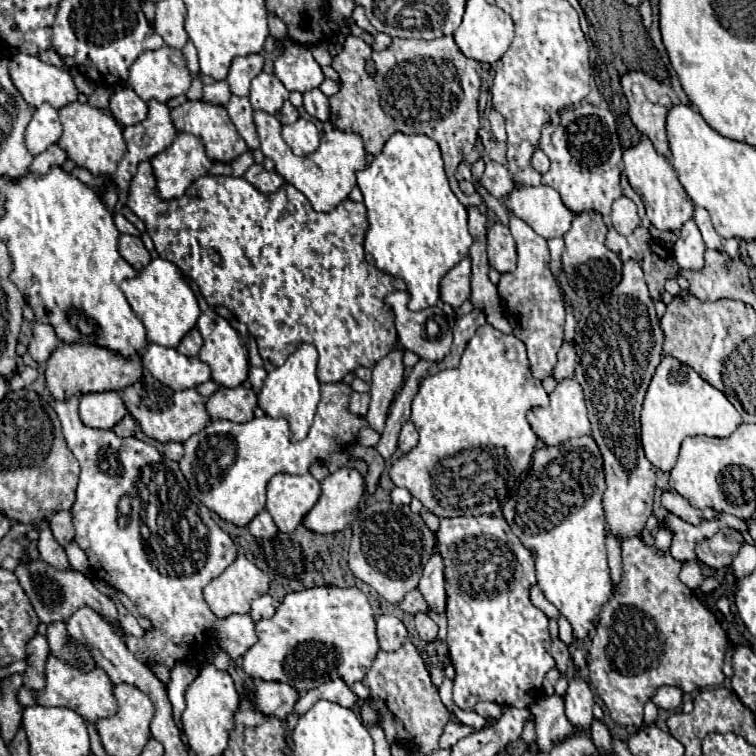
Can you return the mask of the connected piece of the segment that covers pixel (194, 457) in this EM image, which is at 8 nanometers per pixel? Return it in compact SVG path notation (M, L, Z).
M323 383L315 423L311 425L309 435L297 443L289 441L291 433L287 421L275 421L269 415L247 423L215 421L207 425L183 443L185 455L179 461L193 495L221 519L237 527L247 527L251 519L265 509L265 487L273 475L305 475L311 463L323 463L331 453L355 441L355 433L365 427L367 421L347 411L349 395L349 385Z

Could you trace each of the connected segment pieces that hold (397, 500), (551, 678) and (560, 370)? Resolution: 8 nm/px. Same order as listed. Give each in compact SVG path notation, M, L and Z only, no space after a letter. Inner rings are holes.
M395 487L391 491L391 501L395 505L409 505L411 503L411 493L407 489L401 489L401 487Z
M556 667L551 669L543 680L543 691L546 695L552 695L554 693L554 686L560 678L560 672Z
M563 343L557 357L559 357L559 361L555 365L553 375L555 375L555 381L559 383L559 381L563 381L563 377L573 377L573 373L575 373L575 349L573 349L573 345Z

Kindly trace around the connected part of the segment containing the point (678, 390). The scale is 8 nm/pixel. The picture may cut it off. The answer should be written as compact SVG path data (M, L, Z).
M663 357L645 395L643 411L641 411L641 443L645 449L645 457L653 467L661 471L671 471L679 445L685 437L691 435L707 435L707 437L729 437L741 423L741 415L729 403L729 399L703 381L695 369L683 365L675 357Z

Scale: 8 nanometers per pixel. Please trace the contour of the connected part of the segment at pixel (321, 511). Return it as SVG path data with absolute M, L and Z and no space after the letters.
M339 467L335 473L327 475L321 481L321 497L319 497L317 505L303 519L305 527L309 527L311 531L321 533L321 535L343 531L353 521L353 509L361 501L363 491L365 491L365 487L363 487L363 475L357 469L353 469L353 467Z

